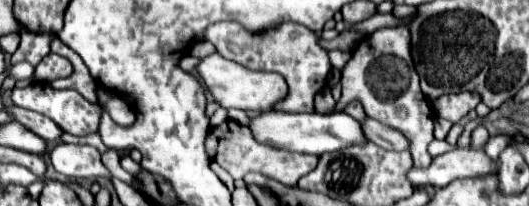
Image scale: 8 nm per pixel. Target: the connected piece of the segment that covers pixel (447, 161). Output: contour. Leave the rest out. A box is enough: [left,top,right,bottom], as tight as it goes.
[407,149,497,189]

